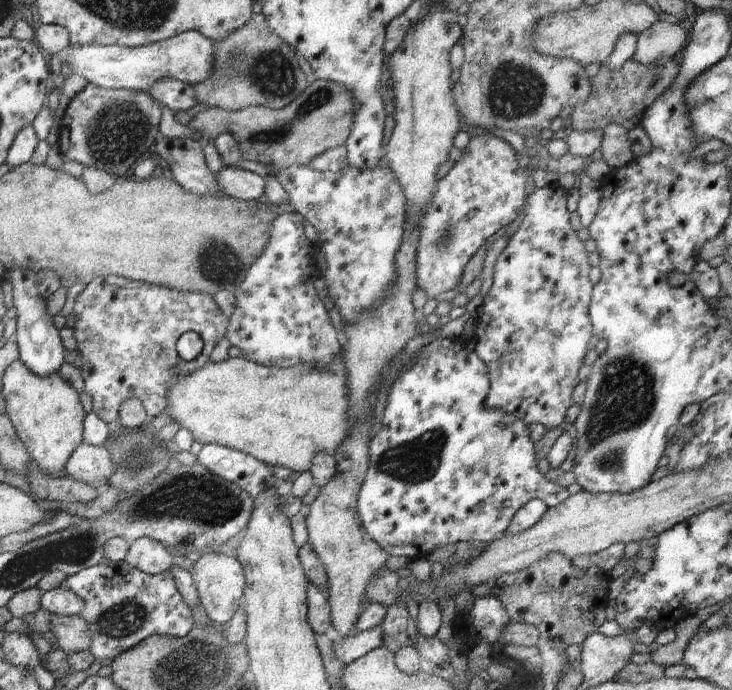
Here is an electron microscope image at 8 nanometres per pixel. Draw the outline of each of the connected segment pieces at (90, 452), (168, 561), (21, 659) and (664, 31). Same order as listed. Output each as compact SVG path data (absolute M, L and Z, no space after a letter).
M82 442L68 457L64 475L81 483L94 485L103 491L115 468L115 463L106 446L97 447Z
M142 537L130 544L124 561L146 574L157 575L168 571L178 559L174 558L161 542Z
M17 631L5 633L1 640L1 649L4 658L13 667L24 668L29 666L33 669L40 664L40 654L28 634L21 634Z
M656 21L637 34L637 49L632 59L643 65L652 65L660 58L672 59L687 42L687 33L678 22Z

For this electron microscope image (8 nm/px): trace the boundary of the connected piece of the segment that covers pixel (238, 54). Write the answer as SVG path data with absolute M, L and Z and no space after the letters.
M254 13L242 28L228 38L223 41L214 41L213 47L215 48L215 64L211 75L202 83L196 83L193 86L197 92L197 102L202 102L206 108L208 105L229 111L239 111L244 107L259 104L271 109L281 109L295 101L310 83L297 63L294 49L271 30L262 13Z

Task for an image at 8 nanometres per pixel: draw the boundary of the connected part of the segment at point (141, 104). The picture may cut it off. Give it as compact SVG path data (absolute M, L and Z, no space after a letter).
M88 83L88 86L76 93L61 116L59 125L58 149L63 162L76 161L84 168L94 167L107 173L114 174L119 180L125 178L124 174L132 170L136 161L142 155L149 155L156 144L156 134L161 123L161 105L150 96L148 92L130 89L105 89L98 85Z

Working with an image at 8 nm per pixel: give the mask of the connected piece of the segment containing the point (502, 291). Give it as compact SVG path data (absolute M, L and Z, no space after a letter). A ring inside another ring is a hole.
M555 182L541 189L536 189L533 194L530 195L528 201L524 204L524 219L520 222L520 226L510 237L506 248L499 254L498 260L493 275L493 284L486 295L484 295L483 302L480 302L478 311L478 322L473 337L473 348L475 353L483 360L488 366L489 377L491 380L491 387L488 391L487 405L492 408L503 410L505 413L514 414L516 418L524 421L528 426L539 424L545 426L547 430L551 428L558 428L566 422L566 412L568 408L573 406L572 404L572 391L579 383L577 376L578 370L585 362L585 356L587 355L588 344L590 344L590 338L592 338L593 326L589 317L589 304L591 303L591 296L593 286L588 278L588 272L591 269L590 263L588 263L589 252L585 247L585 242L582 241L576 231L572 229L570 225L570 211L566 207L566 191L560 186L560 183ZM507 357L506 364L500 364L498 360L500 358Z

